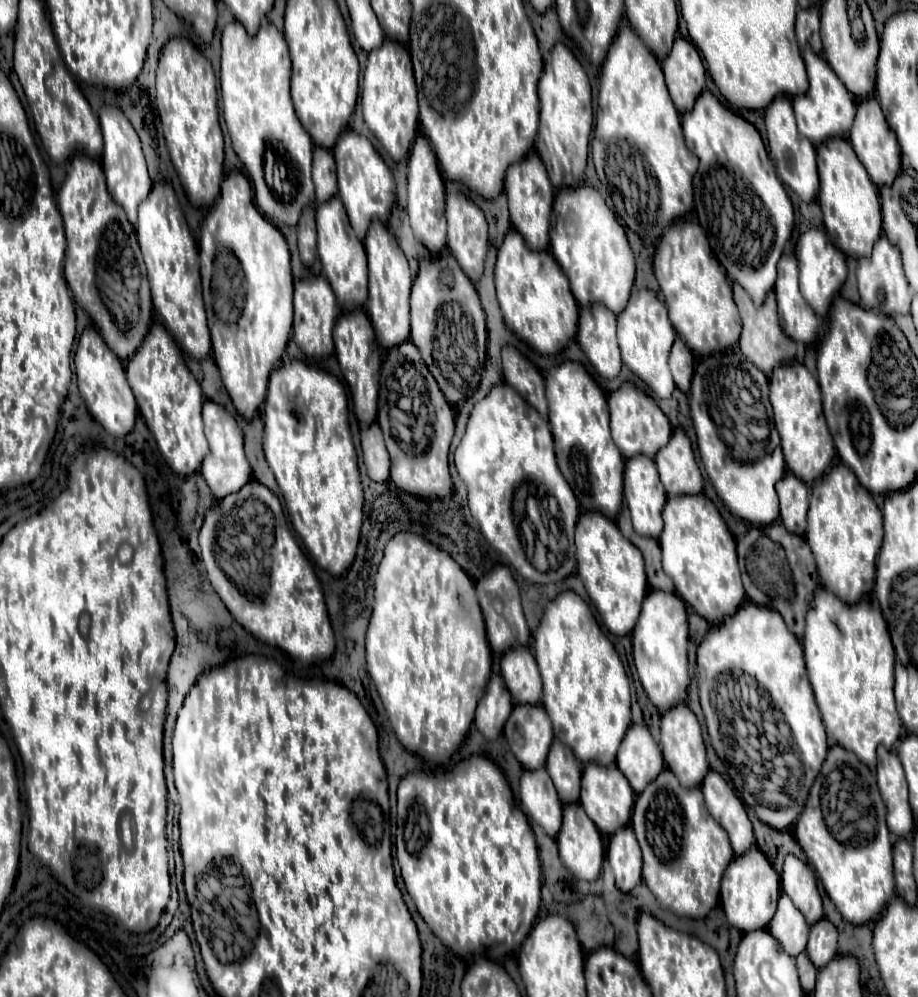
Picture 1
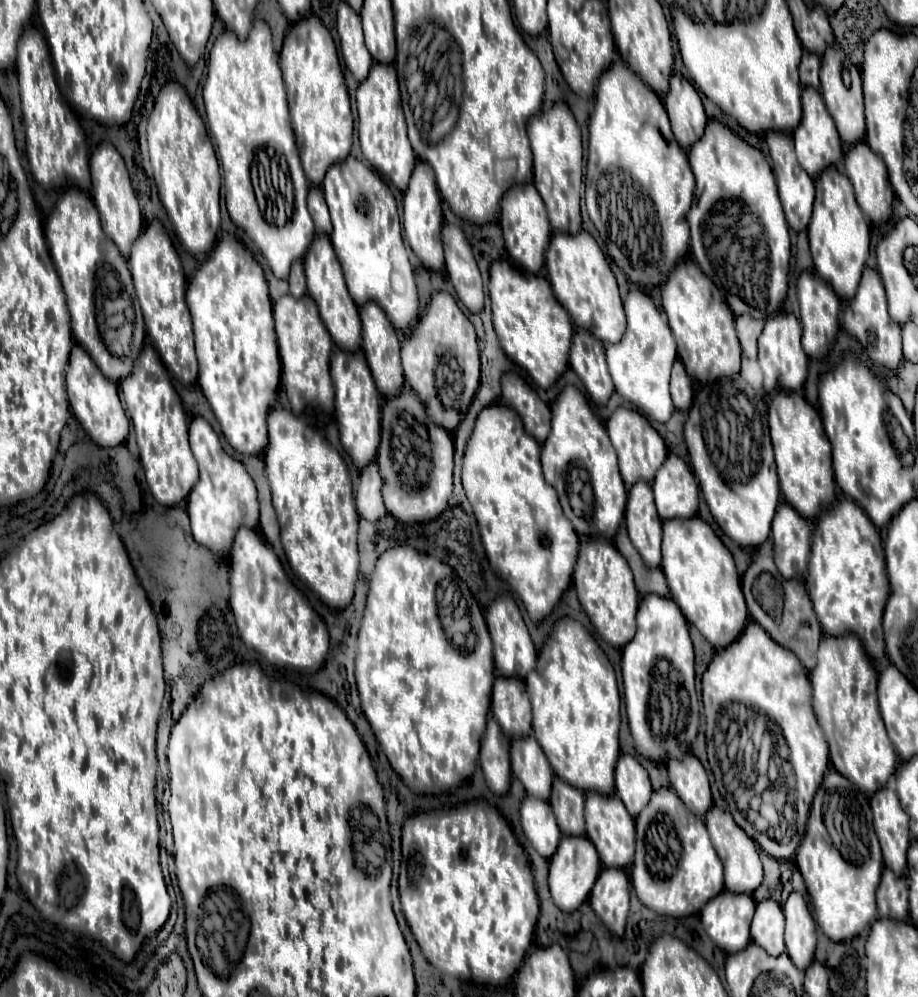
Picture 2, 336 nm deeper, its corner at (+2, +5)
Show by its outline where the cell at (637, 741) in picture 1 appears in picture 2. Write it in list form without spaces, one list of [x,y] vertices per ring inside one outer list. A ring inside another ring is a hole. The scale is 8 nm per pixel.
[[[621,754],[615,768],[615,794],[635,818],[651,798],[651,782],[645,768],[629,754]]]

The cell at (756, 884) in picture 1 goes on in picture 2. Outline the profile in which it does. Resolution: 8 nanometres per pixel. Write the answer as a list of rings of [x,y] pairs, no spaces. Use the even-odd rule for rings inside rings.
[[[721,892],[701,910],[701,924],[717,948],[735,954],[751,942],[749,926],[753,912],[755,900],[751,894]]]

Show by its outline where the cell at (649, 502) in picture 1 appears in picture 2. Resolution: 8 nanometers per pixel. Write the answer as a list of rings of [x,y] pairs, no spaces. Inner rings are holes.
[[[637,482],[629,490],[629,502],[625,512],[625,524],[629,538],[641,554],[647,568],[661,566],[661,518],[655,514],[655,502],[651,486]]]

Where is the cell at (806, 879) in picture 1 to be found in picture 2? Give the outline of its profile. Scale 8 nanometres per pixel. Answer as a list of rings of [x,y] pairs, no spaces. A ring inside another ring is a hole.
[[[793,892],[787,898],[787,902],[783,904],[783,912],[787,918],[787,928],[785,928],[787,956],[799,970],[807,970],[807,966],[811,966],[813,962],[815,942],[817,942],[815,920],[807,910],[805,900],[797,892]]]

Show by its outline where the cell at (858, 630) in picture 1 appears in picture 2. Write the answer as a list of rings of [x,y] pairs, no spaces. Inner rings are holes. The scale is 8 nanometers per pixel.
[[[853,634],[847,638],[823,636],[823,642],[819,644],[819,662],[815,670],[809,672],[809,680],[813,686],[815,714],[823,726],[833,768],[863,794],[875,794],[895,772],[897,754],[887,738],[875,698],[877,672],[873,664],[867,662],[867,654],[863,654],[859,638]]]

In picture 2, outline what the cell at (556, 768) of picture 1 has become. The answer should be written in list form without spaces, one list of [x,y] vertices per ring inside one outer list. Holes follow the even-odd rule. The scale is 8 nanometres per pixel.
[[[555,778],[549,804],[565,836],[585,834],[585,794],[581,790],[575,790],[573,786],[567,786],[567,782],[559,782],[559,778]]]

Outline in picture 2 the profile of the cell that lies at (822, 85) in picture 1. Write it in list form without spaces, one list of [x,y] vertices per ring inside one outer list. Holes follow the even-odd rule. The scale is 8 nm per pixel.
[[[803,88],[803,120],[793,132],[793,142],[795,142],[799,166],[815,180],[825,168],[837,164],[843,156],[843,144],[839,142],[839,134],[835,134],[835,122],[831,122],[831,116],[827,114],[827,108],[823,106],[823,98],[817,90]]]

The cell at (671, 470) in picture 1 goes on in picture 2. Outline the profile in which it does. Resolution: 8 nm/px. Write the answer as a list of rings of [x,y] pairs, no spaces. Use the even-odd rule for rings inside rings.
[[[671,454],[667,458],[651,486],[657,512],[663,520],[693,518],[697,514],[699,488],[691,470],[679,456]]]

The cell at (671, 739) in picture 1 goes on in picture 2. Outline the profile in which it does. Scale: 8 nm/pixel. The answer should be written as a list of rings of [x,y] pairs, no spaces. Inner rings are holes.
[[[687,754],[683,762],[669,762],[667,772],[675,794],[695,816],[703,818],[713,802],[711,802],[709,780],[701,762],[693,754]]]

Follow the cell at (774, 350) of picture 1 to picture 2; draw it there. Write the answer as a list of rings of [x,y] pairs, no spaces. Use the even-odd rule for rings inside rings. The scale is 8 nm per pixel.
[[[739,316],[737,318],[737,336],[743,348],[743,354],[749,360],[757,360],[757,338],[763,330],[765,322],[759,322],[755,318],[747,318],[747,316]]]

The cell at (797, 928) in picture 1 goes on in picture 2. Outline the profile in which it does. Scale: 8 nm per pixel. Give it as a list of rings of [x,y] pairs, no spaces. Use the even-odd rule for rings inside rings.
[[[763,900],[755,906],[755,916],[751,922],[751,940],[759,944],[769,956],[781,956],[785,952],[783,942],[785,916],[775,900]]]

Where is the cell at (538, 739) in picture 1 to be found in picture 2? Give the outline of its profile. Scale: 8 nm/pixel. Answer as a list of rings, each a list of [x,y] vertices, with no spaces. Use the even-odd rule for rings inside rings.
[[[527,736],[511,742],[511,768],[515,778],[525,786],[529,796],[549,800],[553,774],[535,738]]]

